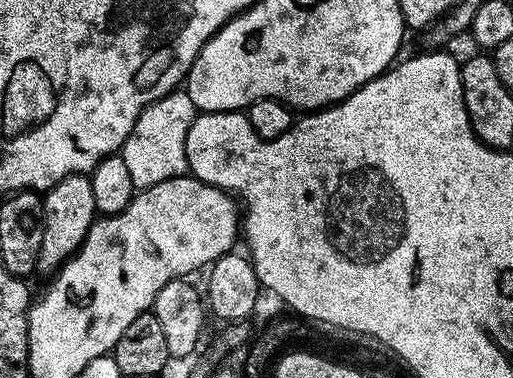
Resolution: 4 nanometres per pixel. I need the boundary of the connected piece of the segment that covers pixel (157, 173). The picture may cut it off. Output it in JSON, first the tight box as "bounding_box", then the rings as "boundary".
{"bounding_box":[121,88,196,191],"boundary":[[[183,88],[172,90],[161,100],[146,106],[141,116],[137,116],[137,124],[133,124],[133,132],[129,132],[121,151],[136,191],[148,190],[153,184],[181,178],[188,173],[185,140],[196,116],[193,100]]]}

